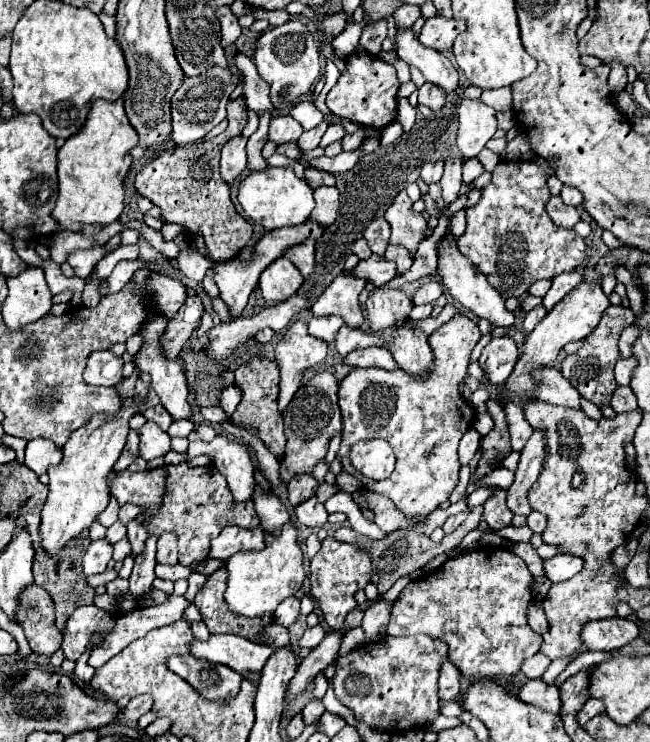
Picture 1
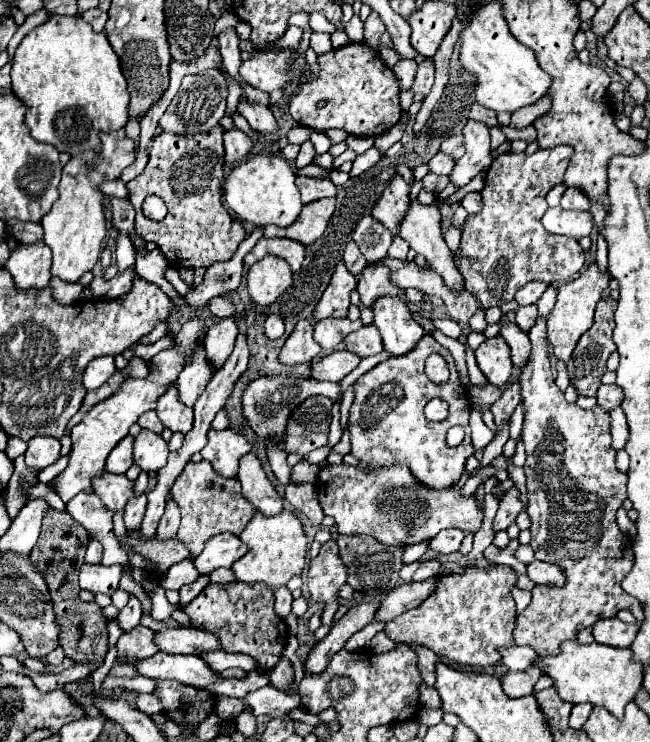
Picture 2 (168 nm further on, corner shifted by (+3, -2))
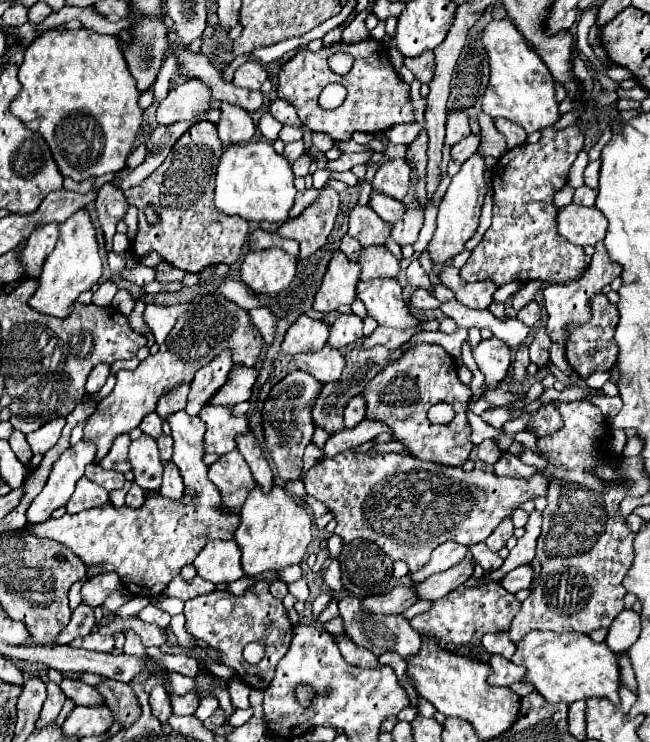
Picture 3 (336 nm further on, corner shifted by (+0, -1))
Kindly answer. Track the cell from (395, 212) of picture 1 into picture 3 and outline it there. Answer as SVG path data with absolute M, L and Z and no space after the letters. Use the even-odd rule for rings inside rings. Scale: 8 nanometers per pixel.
M405 159L385 161L375 173L371 189L381 191L381 193L385 193L397 201L403 201L403 197L409 191L409 185L411 185L409 173L411 173L411 167L407 165Z

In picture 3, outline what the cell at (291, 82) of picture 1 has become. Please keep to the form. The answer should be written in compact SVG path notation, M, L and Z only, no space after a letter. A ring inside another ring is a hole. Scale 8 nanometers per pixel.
M247 61L247 63L243 63L235 71L233 83L237 87L245 87L245 89L251 89L251 91L259 91L261 85L265 83L265 79L267 79L265 67L259 61Z

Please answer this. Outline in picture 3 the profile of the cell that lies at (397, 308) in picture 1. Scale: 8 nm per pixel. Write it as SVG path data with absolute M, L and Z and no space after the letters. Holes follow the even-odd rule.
M365 247L359 255L361 281L371 281L377 277L395 279L399 275L399 261L387 247Z

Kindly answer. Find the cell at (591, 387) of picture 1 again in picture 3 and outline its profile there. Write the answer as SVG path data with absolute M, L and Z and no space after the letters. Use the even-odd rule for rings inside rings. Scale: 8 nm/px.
M599 293L591 299L591 311L593 311L593 319L589 323L581 327L569 327L569 343L565 351L569 365L581 379L587 379L591 373L597 373L597 371L611 371L611 367L617 361L617 345L615 345L613 333L617 327L619 309L613 303L609 303L607 295Z

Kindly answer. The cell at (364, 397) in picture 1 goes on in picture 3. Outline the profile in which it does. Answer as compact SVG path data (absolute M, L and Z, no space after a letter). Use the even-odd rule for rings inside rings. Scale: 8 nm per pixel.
M415 345L399 359L391 361L363 389L367 401L365 419L381 421L391 429L393 441L407 447L409 455L421 461L433 461L447 467L463 467L473 449L471 425L465 415L471 389L457 377L457 365L441 345ZM439 401L447 401L455 409L455 419L449 425L433 425L427 419L427 409Z

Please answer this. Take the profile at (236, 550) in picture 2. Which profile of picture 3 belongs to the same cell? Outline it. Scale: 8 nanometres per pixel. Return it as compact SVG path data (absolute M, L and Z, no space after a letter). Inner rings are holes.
M211 539L197 559L193 561L199 577L221 583L221 581L237 581L245 573L241 569L241 549L235 543L235 539Z

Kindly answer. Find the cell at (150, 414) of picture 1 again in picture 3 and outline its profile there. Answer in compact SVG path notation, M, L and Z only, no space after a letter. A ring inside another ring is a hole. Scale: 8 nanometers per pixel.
M157 413L147 415L147 417L141 421L141 425L139 425L139 429L141 429L145 435L151 435L153 439L159 439L159 437L163 435L161 427L163 427L163 419L161 419Z

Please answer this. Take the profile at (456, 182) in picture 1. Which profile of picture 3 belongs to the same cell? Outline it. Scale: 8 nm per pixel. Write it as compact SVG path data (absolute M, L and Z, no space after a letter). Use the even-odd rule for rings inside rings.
M451 113L447 117L447 135L445 135L445 145L453 147L455 143L459 143L461 139L469 137L471 129L469 129L469 117L465 113Z

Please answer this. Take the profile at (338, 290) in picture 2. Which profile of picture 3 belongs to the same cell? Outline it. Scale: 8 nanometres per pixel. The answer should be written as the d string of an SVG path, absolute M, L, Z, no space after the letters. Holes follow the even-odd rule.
M335 251L321 289L315 295L313 309L321 313L335 313L337 307L351 305L357 299L359 273L361 271L357 261L351 261L341 251Z

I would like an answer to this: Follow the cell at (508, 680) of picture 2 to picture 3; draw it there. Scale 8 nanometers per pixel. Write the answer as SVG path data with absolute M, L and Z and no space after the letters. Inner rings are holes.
M501 655L491 657L491 667L493 667L493 673L489 675L489 685L509 687L509 685L525 679L525 667L517 667L515 663L511 663L509 659L505 659Z

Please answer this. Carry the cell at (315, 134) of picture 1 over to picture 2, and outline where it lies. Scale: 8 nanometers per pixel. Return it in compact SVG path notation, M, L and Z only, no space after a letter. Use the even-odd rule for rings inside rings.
M304 142L304 144L300 146L300 154L298 154L298 158L296 158L294 164L296 164L296 168L300 170L300 168L312 164L312 160L314 160L314 144L312 144L312 142Z

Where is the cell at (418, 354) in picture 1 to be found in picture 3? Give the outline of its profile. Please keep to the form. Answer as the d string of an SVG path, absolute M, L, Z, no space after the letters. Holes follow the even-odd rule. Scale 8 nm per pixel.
M371 279L369 283L359 281L357 295L365 303L367 313L379 325L395 327L395 329L417 327L421 331L439 329L437 321L417 321L411 315L409 305L403 301L401 285L397 283L397 279Z

